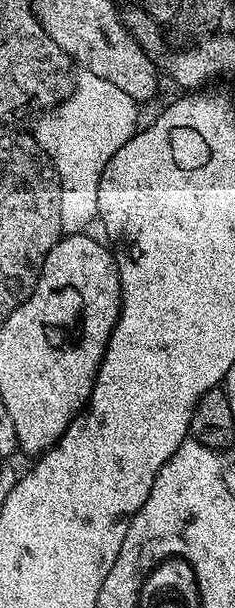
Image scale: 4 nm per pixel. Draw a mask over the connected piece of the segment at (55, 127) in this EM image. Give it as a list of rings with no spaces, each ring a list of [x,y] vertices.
[[[81,69],[73,78],[73,88],[70,89],[69,95],[36,118],[35,136],[39,147],[43,147],[59,175],[61,228],[66,234],[85,233],[88,225],[98,220],[99,179],[103,179],[103,171],[115,151],[119,151],[119,147],[123,147],[123,143],[127,143],[137,132],[137,109],[138,102],[133,101],[127,91],[119,91],[115,83],[107,83],[107,79],[99,79],[99,75],[91,75],[91,71]]]

